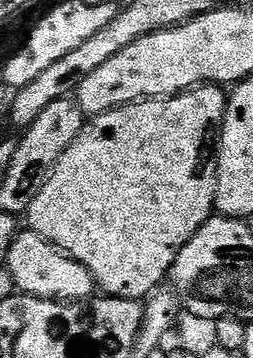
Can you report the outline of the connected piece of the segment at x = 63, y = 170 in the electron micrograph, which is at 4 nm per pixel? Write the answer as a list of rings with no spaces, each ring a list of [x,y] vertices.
[[[197,85],[189,89],[187,93],[180,93],[177,97],[165,97],[163,99],[149,99],[147,101],[135,101],[132,105],[123,105],[117,109],[106,111],[102,115],[91,118],[85,124],[84,129],[66,147],[62,159],[54,167],[50,179],[46,179],[46,187],[38,191],[38,199],[30,203],[26,214],[27,228],[31,232],[42,235],[42,239],[49,241],[51,245],[61,249],[63,253],[73,257],[95,279],[97,286],[109,297],[125,297],[131,301],[140,301],[157,292],[160,285],[165,284],[166,278],[171,274],[172,264],[176,262],[177,255],[190,243],[190,239],[213,216],[216,208],[216,155],[218,152],[218,134],[224,126],[224,116],[228,110],[228,97],[225,90],[218,85]]]

